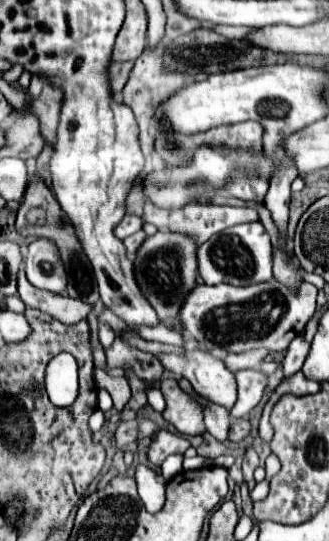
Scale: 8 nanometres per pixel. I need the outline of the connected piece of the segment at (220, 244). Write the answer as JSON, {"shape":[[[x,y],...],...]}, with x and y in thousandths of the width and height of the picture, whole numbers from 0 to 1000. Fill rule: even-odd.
{"shape":[[[793,409],[708,416],[660,434],[647,434],[629,449],[599,460],[599,490],[605,508],[623,527],[763,527],[805,523],[830,516],[824,505],[824,442]]]}

